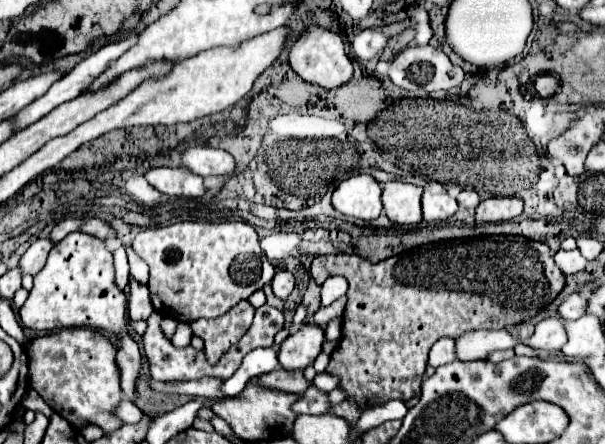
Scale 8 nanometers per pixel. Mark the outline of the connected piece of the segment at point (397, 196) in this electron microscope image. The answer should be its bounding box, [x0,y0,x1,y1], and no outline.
[382,182,422,226]

